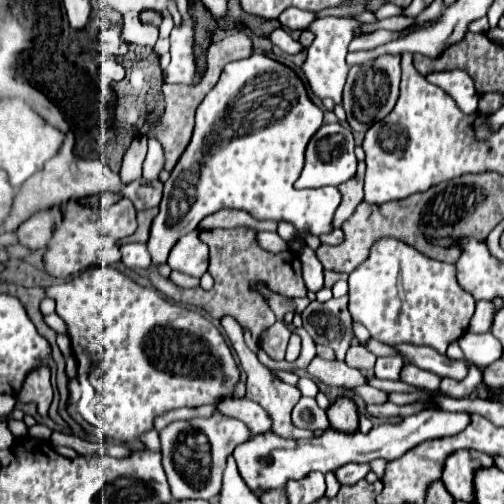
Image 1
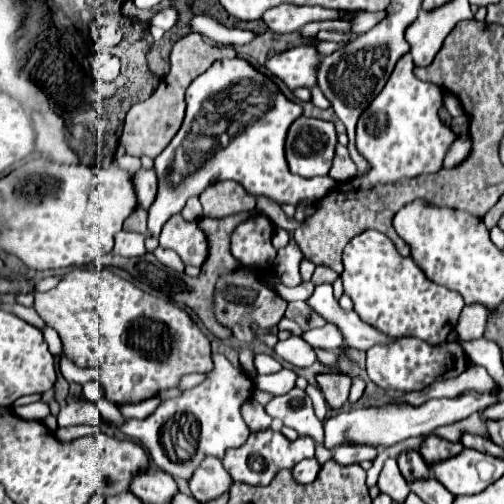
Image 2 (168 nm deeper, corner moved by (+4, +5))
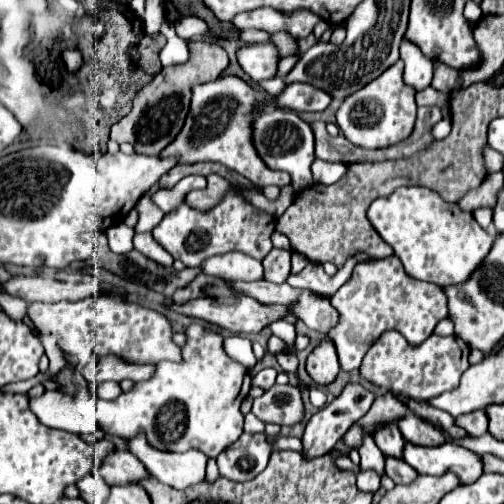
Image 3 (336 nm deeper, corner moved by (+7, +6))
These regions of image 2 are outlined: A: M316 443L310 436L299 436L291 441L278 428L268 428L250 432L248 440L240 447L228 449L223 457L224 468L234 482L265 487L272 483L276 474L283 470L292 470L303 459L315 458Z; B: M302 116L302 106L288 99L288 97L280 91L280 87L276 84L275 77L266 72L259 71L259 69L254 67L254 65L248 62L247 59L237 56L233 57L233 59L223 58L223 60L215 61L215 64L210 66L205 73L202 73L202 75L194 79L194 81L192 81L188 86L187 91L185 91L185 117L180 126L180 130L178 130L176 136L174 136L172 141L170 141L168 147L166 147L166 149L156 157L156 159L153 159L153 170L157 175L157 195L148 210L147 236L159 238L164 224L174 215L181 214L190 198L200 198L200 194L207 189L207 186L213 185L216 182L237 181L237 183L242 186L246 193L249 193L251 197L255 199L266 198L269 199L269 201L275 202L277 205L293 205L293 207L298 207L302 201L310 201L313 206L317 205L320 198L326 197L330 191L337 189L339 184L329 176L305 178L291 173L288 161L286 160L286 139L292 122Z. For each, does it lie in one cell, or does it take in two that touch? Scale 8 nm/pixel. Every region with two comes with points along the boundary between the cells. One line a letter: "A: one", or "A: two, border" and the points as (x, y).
A: one
B: one

